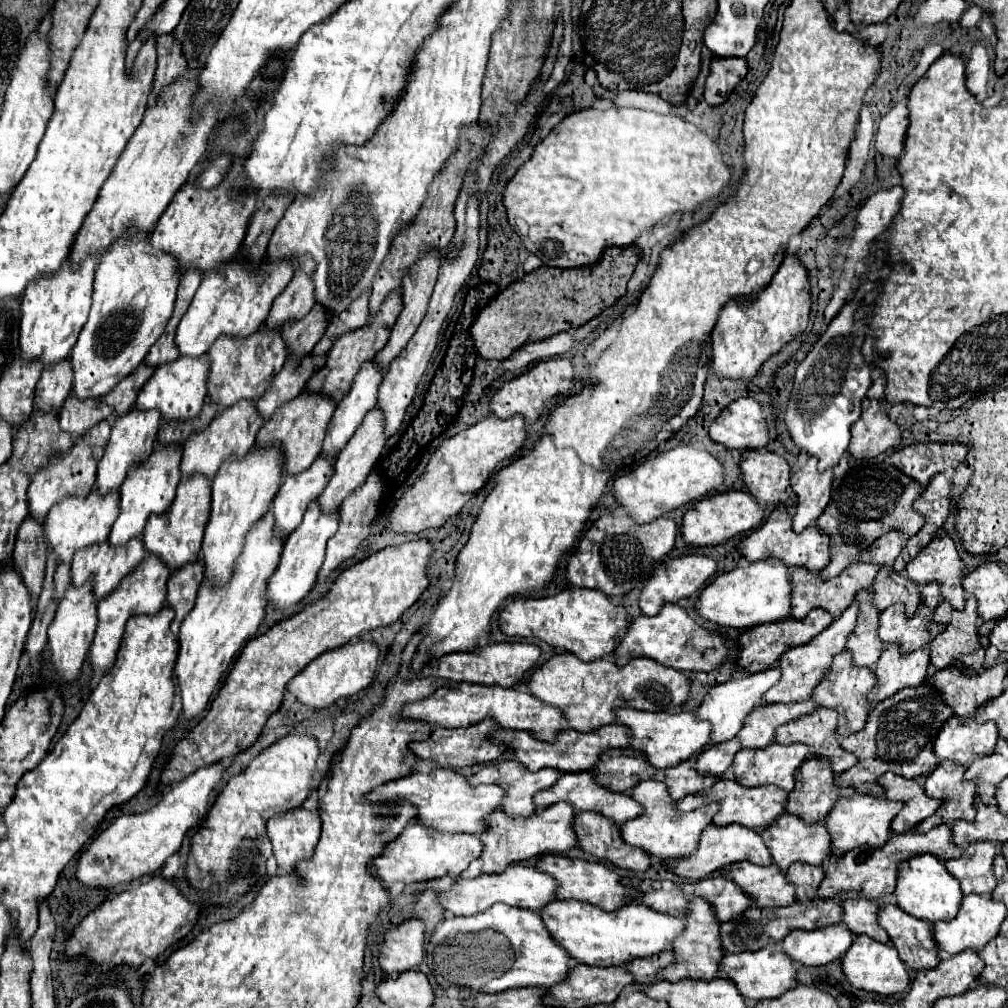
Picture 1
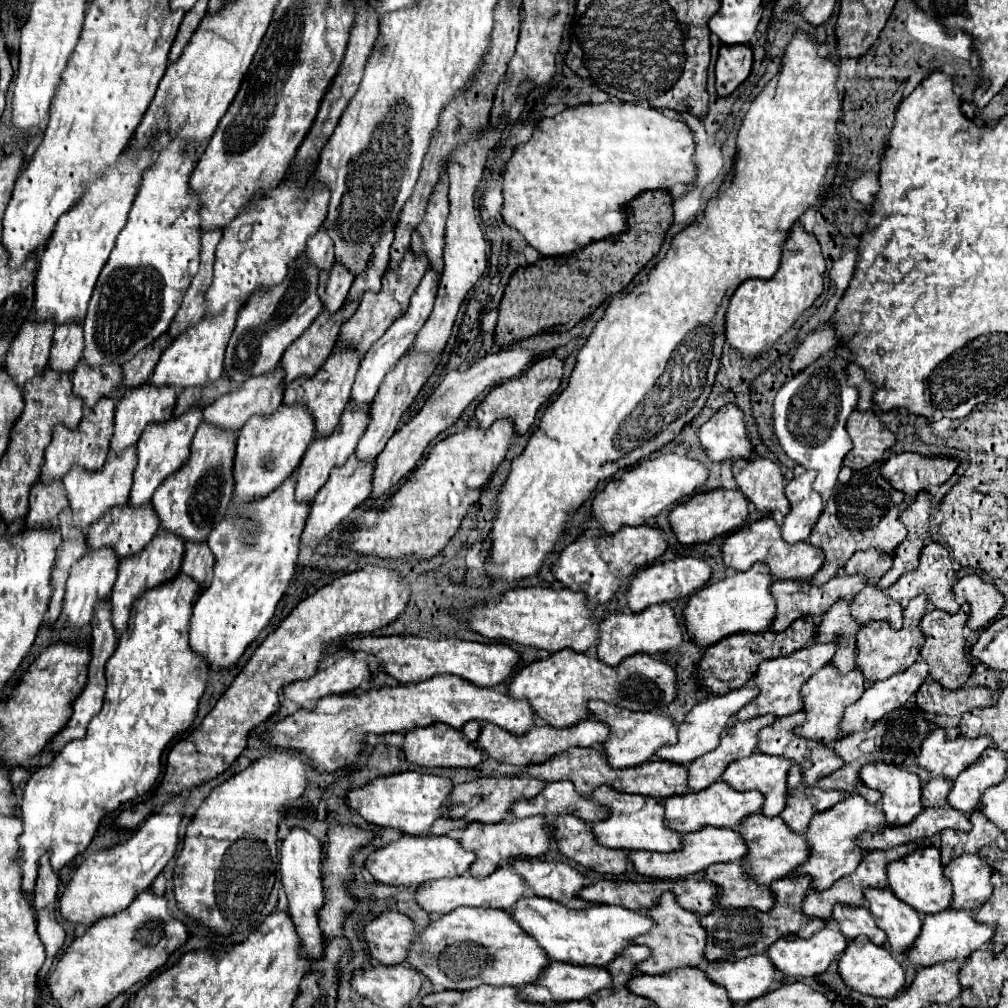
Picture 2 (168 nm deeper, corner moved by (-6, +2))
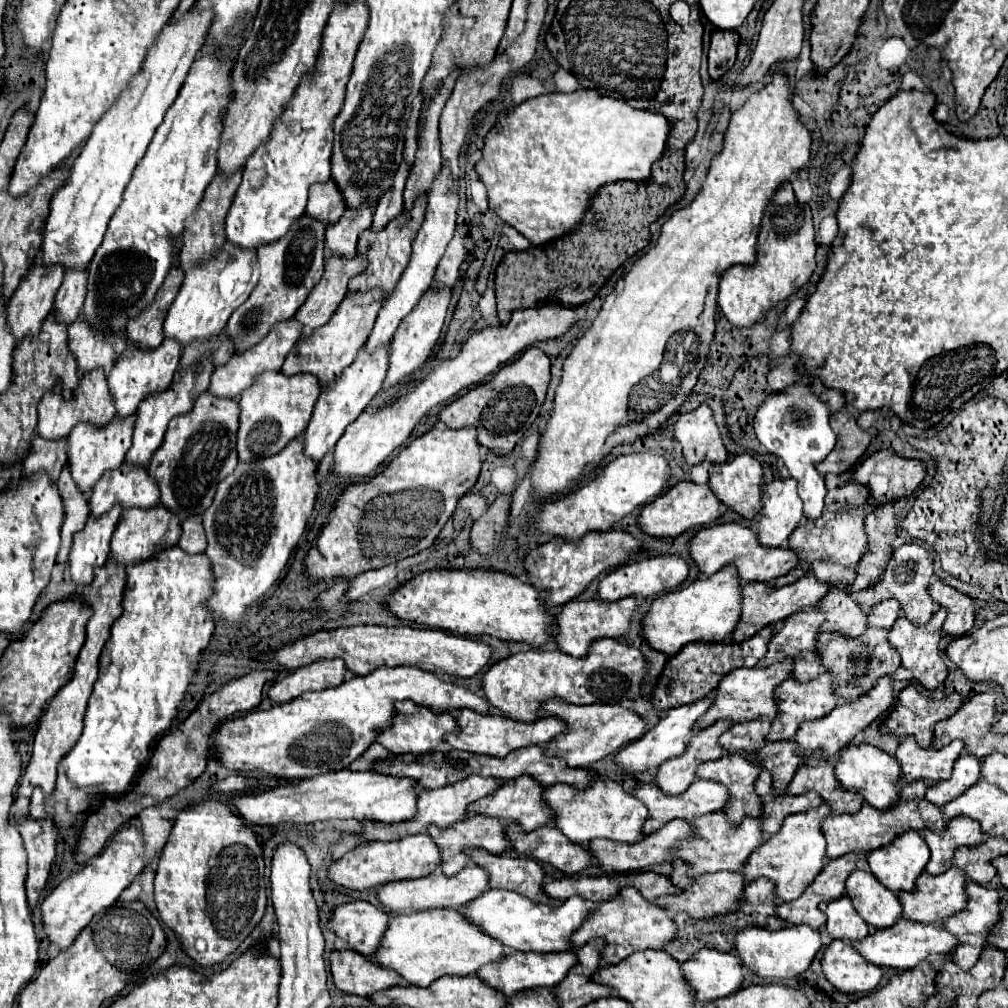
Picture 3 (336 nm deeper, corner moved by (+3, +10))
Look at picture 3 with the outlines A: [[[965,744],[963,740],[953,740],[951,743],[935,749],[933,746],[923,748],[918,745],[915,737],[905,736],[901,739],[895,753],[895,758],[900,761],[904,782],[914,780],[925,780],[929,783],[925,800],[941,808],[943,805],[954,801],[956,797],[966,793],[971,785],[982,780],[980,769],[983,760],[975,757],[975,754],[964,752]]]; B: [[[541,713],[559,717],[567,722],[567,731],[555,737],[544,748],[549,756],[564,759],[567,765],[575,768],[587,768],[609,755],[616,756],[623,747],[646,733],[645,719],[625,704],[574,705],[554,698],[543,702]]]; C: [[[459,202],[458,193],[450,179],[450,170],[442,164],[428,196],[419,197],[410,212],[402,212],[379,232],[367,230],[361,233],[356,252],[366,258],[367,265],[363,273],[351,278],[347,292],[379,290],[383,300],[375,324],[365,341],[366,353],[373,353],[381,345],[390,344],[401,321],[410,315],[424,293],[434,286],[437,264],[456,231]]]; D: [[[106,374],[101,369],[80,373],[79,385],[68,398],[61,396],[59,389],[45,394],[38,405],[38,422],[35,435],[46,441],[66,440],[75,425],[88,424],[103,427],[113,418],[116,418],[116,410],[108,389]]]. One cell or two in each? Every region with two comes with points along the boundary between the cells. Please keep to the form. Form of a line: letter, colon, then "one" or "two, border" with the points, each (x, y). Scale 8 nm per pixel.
A: two, border (963, 751), (954, 761), (950, 775), (947, 778), (929, 783)
B: one
C: two, border (427, 197), (424, 219), (412, 241), (408, 263), (393, 291), (383, 301)
D: one

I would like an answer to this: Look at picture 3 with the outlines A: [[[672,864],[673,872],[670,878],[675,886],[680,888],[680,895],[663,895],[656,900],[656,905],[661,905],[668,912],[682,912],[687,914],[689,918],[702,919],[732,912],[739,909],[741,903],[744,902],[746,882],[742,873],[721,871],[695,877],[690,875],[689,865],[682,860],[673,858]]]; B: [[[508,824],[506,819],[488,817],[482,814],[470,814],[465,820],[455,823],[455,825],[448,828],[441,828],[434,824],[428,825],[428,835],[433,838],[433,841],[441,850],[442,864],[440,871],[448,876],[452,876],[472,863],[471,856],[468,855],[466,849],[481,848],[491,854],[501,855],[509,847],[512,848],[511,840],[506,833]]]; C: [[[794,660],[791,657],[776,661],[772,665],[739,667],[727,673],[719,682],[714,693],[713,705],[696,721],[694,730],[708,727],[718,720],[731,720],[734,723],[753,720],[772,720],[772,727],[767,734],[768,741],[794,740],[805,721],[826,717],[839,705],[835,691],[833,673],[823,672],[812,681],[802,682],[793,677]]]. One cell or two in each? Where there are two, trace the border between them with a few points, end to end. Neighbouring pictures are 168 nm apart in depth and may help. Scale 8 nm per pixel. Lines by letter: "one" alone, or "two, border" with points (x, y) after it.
A: one
B: one
C: two, border (792, 676), (789, 676), (773, 693), (777, 711), (772, 719)

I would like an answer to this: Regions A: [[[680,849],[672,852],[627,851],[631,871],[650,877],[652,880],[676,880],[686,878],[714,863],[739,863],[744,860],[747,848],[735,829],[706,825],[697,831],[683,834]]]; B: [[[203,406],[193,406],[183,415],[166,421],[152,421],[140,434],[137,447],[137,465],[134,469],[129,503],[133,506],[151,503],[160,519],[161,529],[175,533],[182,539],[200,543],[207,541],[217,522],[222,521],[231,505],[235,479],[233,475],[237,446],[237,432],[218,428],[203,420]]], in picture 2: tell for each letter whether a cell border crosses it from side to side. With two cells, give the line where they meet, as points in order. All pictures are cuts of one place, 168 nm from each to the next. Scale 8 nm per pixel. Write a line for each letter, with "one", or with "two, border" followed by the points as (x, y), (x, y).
A: one
B: two, border (203, 420), (191, 438), (187, 459), (155, 489), (151, 494), (151, 502)

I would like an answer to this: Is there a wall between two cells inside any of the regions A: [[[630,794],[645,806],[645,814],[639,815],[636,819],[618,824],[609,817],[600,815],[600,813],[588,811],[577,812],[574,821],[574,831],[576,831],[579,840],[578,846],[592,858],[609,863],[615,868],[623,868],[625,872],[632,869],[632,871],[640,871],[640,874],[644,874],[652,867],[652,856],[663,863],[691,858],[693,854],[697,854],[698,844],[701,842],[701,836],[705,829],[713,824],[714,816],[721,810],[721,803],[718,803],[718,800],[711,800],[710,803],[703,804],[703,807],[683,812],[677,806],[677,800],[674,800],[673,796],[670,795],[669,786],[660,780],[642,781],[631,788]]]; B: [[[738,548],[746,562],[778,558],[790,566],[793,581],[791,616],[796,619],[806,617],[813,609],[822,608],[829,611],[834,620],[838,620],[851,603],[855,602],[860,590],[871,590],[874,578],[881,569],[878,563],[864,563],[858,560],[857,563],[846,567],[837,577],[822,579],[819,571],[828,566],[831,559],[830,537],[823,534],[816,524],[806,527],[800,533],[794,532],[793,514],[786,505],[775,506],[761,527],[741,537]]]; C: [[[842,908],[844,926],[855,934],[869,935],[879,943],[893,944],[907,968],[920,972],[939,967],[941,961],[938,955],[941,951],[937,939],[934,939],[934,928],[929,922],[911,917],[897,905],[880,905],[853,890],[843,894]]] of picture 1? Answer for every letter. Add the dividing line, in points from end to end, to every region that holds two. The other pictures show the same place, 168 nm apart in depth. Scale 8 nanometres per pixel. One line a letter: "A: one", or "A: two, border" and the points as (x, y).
A: two, border (621, 824), (622, 837), (631, 844), (641, 846), (651, 856)
B: two, border (791, 568), (806, 566), (818, 572)
C: two, border (880, 905), (878, 923), (888, 935), (890, 942)

